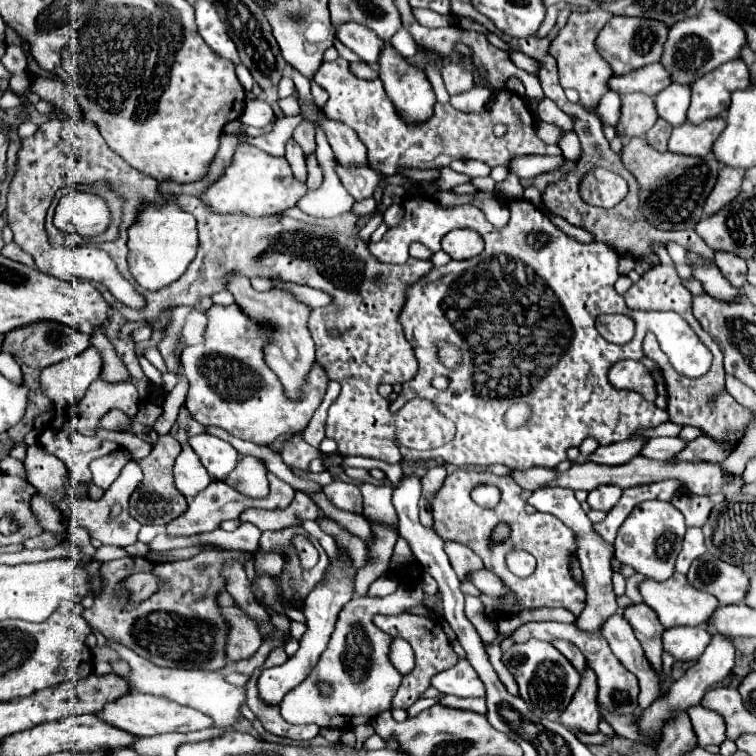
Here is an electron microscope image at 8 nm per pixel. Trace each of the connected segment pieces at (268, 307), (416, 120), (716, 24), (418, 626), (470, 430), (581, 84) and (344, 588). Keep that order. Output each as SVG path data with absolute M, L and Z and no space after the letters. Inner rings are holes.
M234 277L228 285L228 291L234 295L236 303L250 319L268 323L270 327L274 327L270 335L272 343L264 349L266 363L280 377L286 389L286 395L292 399L300 397L300 387L304 383L304 377L308 375L314 363L314 341L308 331L308 317L312 309L308 309L308 305L304 305L302 301L296 301L292 293L284 293L284 289L272 289L270 293L258 293L256 289L252 289L250 281L244 277Z
M386 45L384 53L380 55L380 61L378 61L378 71L380 71L380 79L384 83L386 95L392 99L396 111L400 113L402 119L406 119L408 125L422 125L424 121L428 121L428 117L432 117L436 97L434 97L432 85L428 83L426 75L420 69L412 67L408 61L398 57L390 45Z
M704 7L698 13L698 17L684 19L674 27L670 27L660 63L664 65L664 69L668 69L672 83L690 85L702 75L706 75L708 71L720 67L722 63L738 59L744 43L746 43L746 33L734 19L718 13L712 7Z
M400 613L396 617L386 617L386 615L377 614L373 618L374 623L388 635L392 637L400 637L400 639L406 639L412 649L414 649L414 655L416 655L416 667L412 673L408 673L404 679L402 679L402 685L398 689L398 693L394 695L392 699L392 709L408 709L412 703L416 703L424 691L430 687L430 681L436 673L456 665L458 661L458 655L454 653L442 625L438 629L438 623L432 619L432 617L424 617L424 615L412 615L412 613Z
M408 193L408 195L404 197L406 201L404 201L404 219L402 219L402 223L400 223L398 227L394 227L394 229L388 229L386 235L382 237L382 241L370 243L370 251L378 257L378 261L382 261L382 263L404 263L404 261L408 259L408 245L410 245L412 241L425 244L432 252L437 252L441 250L442 237L444 237L448 231L460 229L460 227L476 229L478 233L482 233L482 239L484 239L484 245L486 245L486 247L484 247L482 255L476 257L476 259L452 261L452 263L448 263L446 267L436 267L436 269L432 269L426 277L422 277L416 285L408 287L408 291L406 291L406 305L404 305L404 309L402 309L402 313L400 313L400 323L404 325L404 335L406 335L406 339L412 343L414 351L416 351L416 353L422 353L422 361L420 361L418 375L416 375L412 381L404 383L402 391L398 393L398 399L392 401L392 411L398 411L402 405L413 398L430 399L430 401L434 403L434 407L436 407L446 419L450 419L450 421L456 425L456 435L454 435L454 439L452 439L450 443L442 445L442 447L436 447L436 449L430 449L430 451L418 451L418 453L410 451L410 453L412 453L412 459L434 459L434 461L438 461L438 463L440 463L440 461L448 461L448 463L458 465L458 467L466 467L466 465L484 467L484 465L488 465L488 463L504 463L504 465L508 465L508 467L512 467L512 469L520 469L520 471L542 466L554 468L562 461L567 460L566 449L568 449L568 447L580 447L580 443L582 443L586 437L594 437L600 445L610 445L610 443L618 443L618 441L624 441L624 439L632 437L632 435L634 435L636 431L640 431L640 429L654 429L654 427L658 427L658 425L670 421L670 417L668 417L668 413L666 413L664 409L660 409L660 407L656 407L654 403L642 399L642 395L638 395L638 393L634 393L634 391L618 391L618 389L610 387L608 377L606 377L606 373L608 373L608 369L610 369L612 363L616 363L616 361L620 361L620 359L634 359L634 361L642 359L642 339L644 339L644 335L648 332L652 332L658 337L660 349L668 355L672 367L674 367L678 373L688 375L688 377L700 377L700 375L704 375L704 373L710 369L712 353L700 343L700 339L696 337L696 333L690 329L690 325L688 325L678 313L671 311L644 312L628 309L628 305L624 303L624 299L614 291L614 283L616 283L616 279L618 279L618 255L616 255L608 245L604 245L604 243L588 243L588 245L586 245L586 243L578 243L578 241L570 239L570 237L564 235L560 229L556 229L556 227L538 211L538 207L534 207L534 205L528 203L528 201L510 201L510 203L508 203L508 207L510 207L510 221L506 223L506 227L496 229L492 223L488 223L488 219L484 217L484 213L482 213L478 207L474 207L474 205L460 205L460 207L454 207L454 209L444 209L444 207L438 207L438 203L434 203L434 201L428 201L426 197L428 197L428 195L420 195L420 193ZM480 279L484 279L484 281L492 281L492 279L494 279L494 287L488 287L484 293L478 293L478 291L476 291L476 283L478 283ZM602 313L624 313L624 315L630 315L630 317L636 321L636 335L634 335L634 339L632 339L630 343L626 343L626 345L608 343L608 341L596 331L596 327L594 327L596 317L602 315ZM438 341L450 343L450 345L454 345L454 347L460 349L460 353L462 353L462 363L460 363L460 367L448 369L448 367L442 365L440 359L436 359L436 343L438 343ZM434 377L446 377L446 379L448 379L448 387L446 387L446 389L436 389L436 387L432 385ZM514 403L528 403L528 407L532 409L532 413L530 413L530 417L528 417L528 423L524 423L524 425L518 427L518 429L508 429L506 423L504 423L504 415L506 415L506 411L510 409L510 405L514 405Z
M590 9L586 13L572 13L568 23L564 25L564 29L560 29L558 37L552 41L550 45L550 53L556 57L558 61L558 75L560 75L560 85L572 87L580 93L580 103L590 109L592 105L596 105L602 95L608 91L608 79L612 77L612 69L610 65L600 57L600 53L594 47L594 39L598 35L598 31L608 23L612 15L608 11L602 9Z
M344 551L342 559L338 565L330 565L330 575L326 577L324 583L316 585L316 589L306 597L304 603L304 615L306 615L306 625L308 631L304 633L304 637L300 639L300 649L294 657L290 657L284 665L280 667L272 667L272 669L262 669L260 679L258 679L258 697L262 703L266 705L280 705L280 701L284 699L284 695L288 691L292 691L296 685L300 685L300 681L304 681L304 677L308 677L308 673L316 667L316 661L320 657L320 653L326 649L332 629L336 627L336 617L340 613L340 609L354 597L354 575L356 569L352 567L350 559L346 557Z

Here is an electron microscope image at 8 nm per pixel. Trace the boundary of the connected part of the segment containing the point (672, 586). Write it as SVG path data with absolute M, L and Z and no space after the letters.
M674 573L668 581L652 581L652 579L644 579L640 585L640 595L644 599L644 603L648 607L652 607L660 619L660 623L668 629L668 627L678 627L678 625L704 625L710 615L714 613L714 609L718 607L716 597L696 591L692 589L692 585L688 585L684 575Z

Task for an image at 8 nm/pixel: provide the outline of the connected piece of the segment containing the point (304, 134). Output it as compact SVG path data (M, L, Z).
M302 121L296 131L294 131L294 139L296 143L302 147L304 155L312 155L316 151L316 143L314 143L314 127L308 121Z

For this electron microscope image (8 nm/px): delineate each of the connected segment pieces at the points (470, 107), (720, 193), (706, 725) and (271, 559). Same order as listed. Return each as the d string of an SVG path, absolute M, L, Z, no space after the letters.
M472 87L470 91L456 95L456 107L462 107L462 111L466 113L482 113L488 109L486 105L490 103L490 97L492 97L492 91L484 87L482 89Z
M722 167L716 187L712 189L712 193L706 199L704 205L704 213L706 215L714 215L718 213L724 205L728 205L738 193L740 193L740 185L744 179L744 169L732 169L732 167Z
M696 705L696 707L688 709L688 715L690 715L690 721L694 725L700 747L720 745L726 739L724 719L718 713L714 713L710 709L704 709L702 705Z
M256 553L254 559L256 559L256 571L258 573L270 573L270 575L280 573L282 563L284 563L282 557L276 553Z

